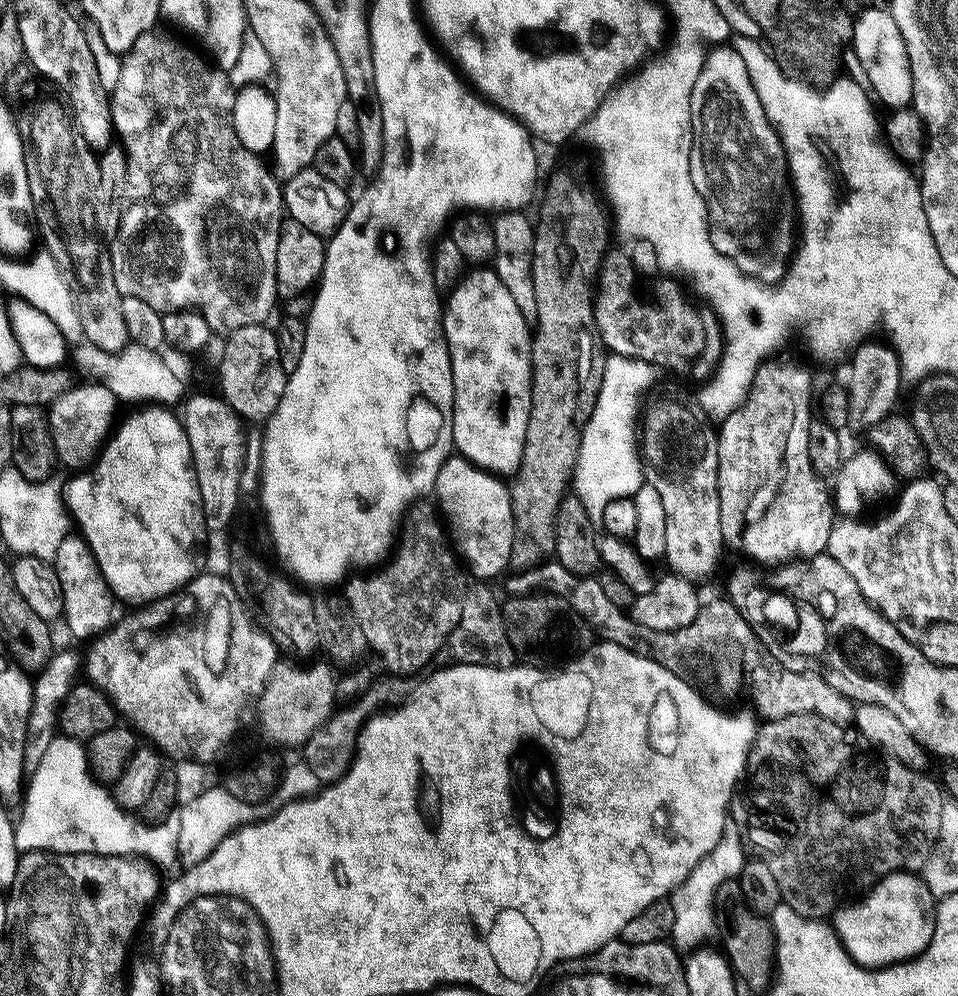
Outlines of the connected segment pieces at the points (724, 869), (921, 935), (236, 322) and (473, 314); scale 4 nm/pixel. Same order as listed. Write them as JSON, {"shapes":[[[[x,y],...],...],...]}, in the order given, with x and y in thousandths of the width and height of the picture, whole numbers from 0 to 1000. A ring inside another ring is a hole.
{"shapes":[[[[766,827],[758,828],[751,846],[723,870],[714,885],[704,892],[699,907],[705,922],[701,924],[699,942],[709,955],[722,956],[734,951],[734,947],[744,940],[747,928],[749,934],[749,920],[747,924],[745,916],[747,898],[756,886],[762,882],[767,883],[775,874],[779,866],[775,849],[777,850],[773,832]]],[[[931,880],[930,883],[924,884],[919,892],[908,894],[890,906],[875,911],[875,924],[871,933],[873,941],[877,943],[877,947],[890,964],[904,972],[921,972],[928,968],[941,968],[943,964],[951,964],[958,958],[958,953],[965,945],[969,944],[969,938],[971,938],[969,928],[975,922],[974,905],[960,904],[960,901],[962,901],[962,895],[957,884],[947,884],[944,880]]],[[[158,30],[148,33],[139,41],[136,51],[128,57],[129,60],[125,64],[125,73],[121,76],[121,89],[118,87],[115,92],[115,103],[117,106],[117,127],[120,136],[129,144],[129,153],[134,156],[134,207],[128,210],[126,215],[125,233],[123,238],[123,246],[125,245],[125,269],[120,270],[121,285],[129,297],[139,297],[140,299],[148,299],[148,303],[152,303],[157,307],[161,307],[169,315],[181,311],[204,311],[213,318],[213,322],[217,324],[217,328],[225,335],[237,335],[248,331],[253,327],[261,327],[262,325],[276,325],[279,317],[283,315],[284,308],[290,302],[290,294],[288,291],[288,256],[290,255],[290,243],[292,242],[292,227],[299,220],[299,210],[296,207],[296,195],[294,185],[286,176],[285,170],[279,164],[275,165],[272,158],[268,154],[257,151],[257,147],[253,147],[253,143],[248,139],[248,135],[242,126],[242,111],[244,110],[244,102],[246,101],[246,92],[242,84],[238,81],[239,73],[233,68],[225,67],[220,59],[208,56],[203,49],[196,44],[191,44],[188,40],[183,40],[180,36],[174,36],[168,30]]],[[[509,267],[490,272],[467,298],[461,313],[463,341],[468,345],[468,354],[472,356],[472,445],[484,461],[515,476],[538,475],[545,466],[549,424],[555,407],[556,334],[549,319],[545,319],[545,311],[541,311],[541,303],[537,303],[526,280],[525,276]]]]}

